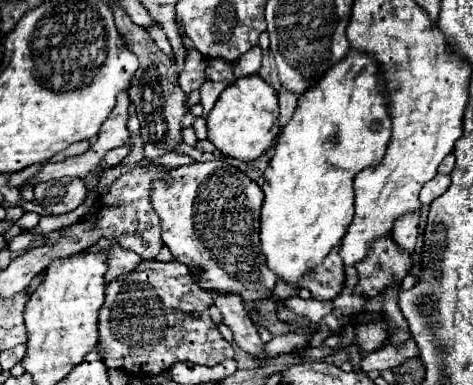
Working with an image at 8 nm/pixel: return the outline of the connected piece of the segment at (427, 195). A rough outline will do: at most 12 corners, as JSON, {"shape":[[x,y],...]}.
{"shape":[[437,174],[419,194],[423,206],[429,206],[451,184],[449,174]]}

